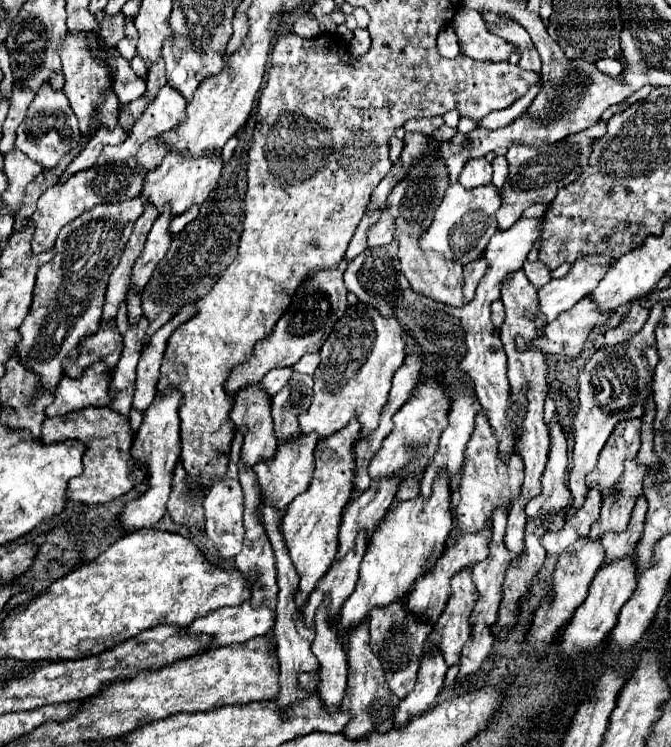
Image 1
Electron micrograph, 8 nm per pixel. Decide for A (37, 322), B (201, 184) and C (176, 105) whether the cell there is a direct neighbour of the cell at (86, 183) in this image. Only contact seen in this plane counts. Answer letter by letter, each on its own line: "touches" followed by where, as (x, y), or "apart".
A: touches (88, 210)
B: touches (142, 183)
C: touches (115, 163)

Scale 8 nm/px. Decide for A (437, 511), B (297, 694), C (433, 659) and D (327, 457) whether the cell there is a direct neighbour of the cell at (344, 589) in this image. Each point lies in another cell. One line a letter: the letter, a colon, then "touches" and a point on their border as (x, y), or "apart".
A: touches (357, 579)
B: touches (304, 619)
C: apart
D: touches (317, 582)

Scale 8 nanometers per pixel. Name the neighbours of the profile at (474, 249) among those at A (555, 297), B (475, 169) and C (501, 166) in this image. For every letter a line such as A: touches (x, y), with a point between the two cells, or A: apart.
A: apart
B: touches (473, 186)
C: touches (495, 185)

